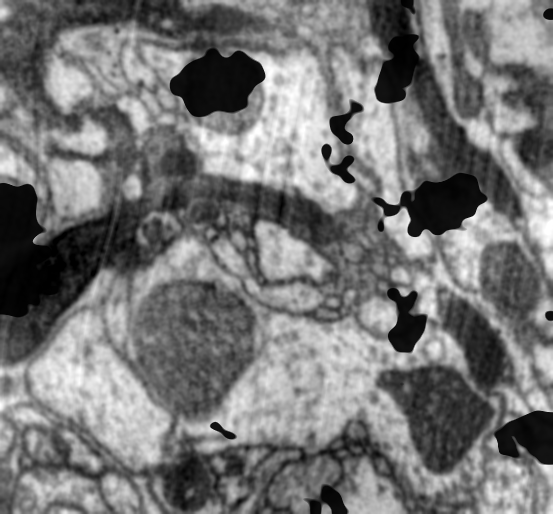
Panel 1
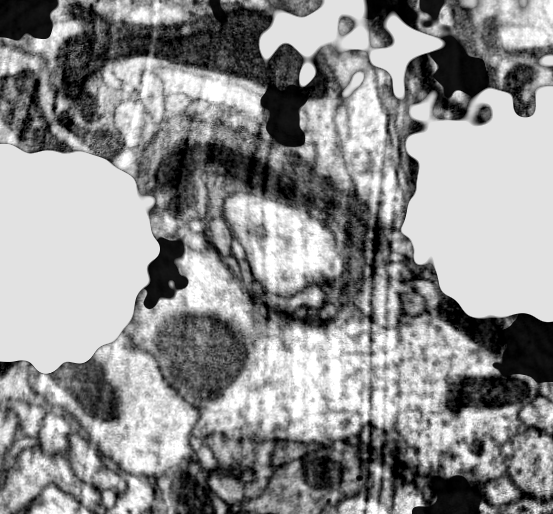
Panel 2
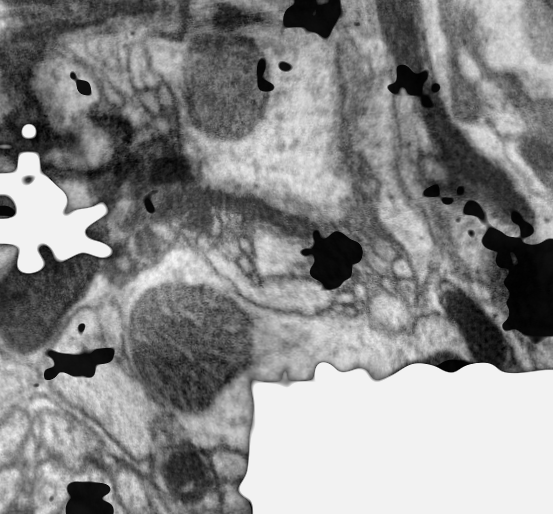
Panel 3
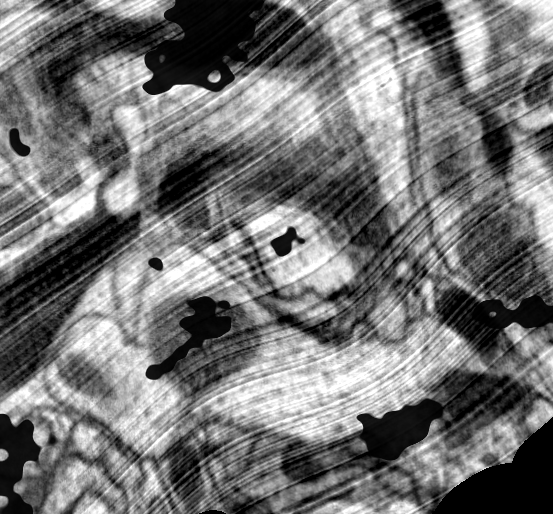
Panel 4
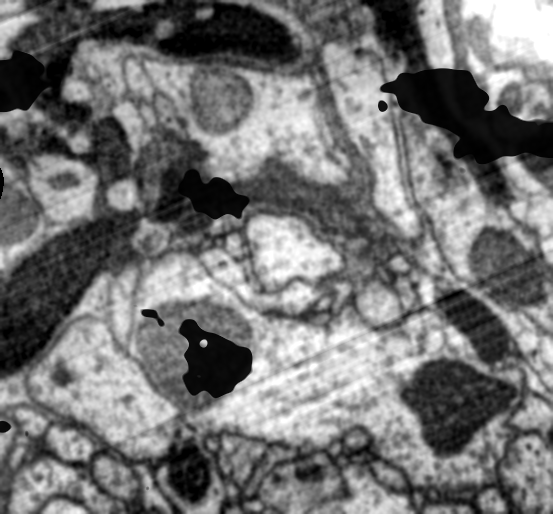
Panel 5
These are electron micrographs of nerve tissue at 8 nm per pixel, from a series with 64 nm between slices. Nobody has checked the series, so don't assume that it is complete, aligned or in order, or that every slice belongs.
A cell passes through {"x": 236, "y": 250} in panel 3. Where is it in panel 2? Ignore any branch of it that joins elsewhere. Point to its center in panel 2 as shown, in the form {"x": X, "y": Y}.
{"x": 222, "y": 237}

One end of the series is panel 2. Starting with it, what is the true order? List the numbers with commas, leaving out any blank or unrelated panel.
2, 4, 5, 1, 3

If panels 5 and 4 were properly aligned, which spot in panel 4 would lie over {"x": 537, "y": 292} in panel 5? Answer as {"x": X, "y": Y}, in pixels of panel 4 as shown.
{"x": 527, "y": 284}

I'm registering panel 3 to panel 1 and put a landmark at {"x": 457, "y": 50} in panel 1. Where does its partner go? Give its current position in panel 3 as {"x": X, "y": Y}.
{"x": 456, "y": 51}

